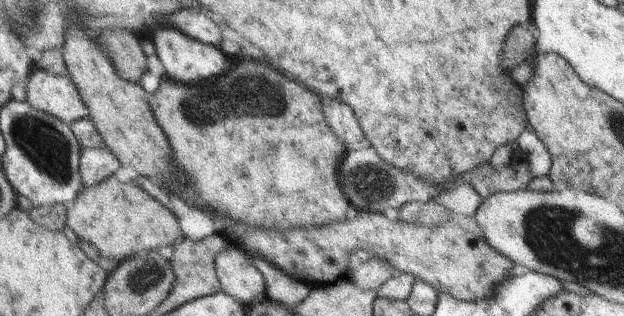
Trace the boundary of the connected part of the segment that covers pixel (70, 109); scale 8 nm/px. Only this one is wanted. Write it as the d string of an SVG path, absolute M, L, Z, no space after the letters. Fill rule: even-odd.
M36 68L26 87L28 101L37 109L52 113L68 124L91 117L91 110L72 76Z

